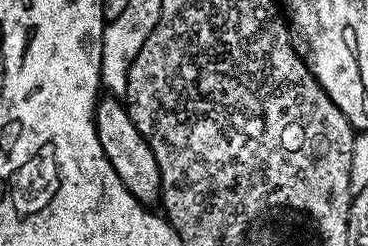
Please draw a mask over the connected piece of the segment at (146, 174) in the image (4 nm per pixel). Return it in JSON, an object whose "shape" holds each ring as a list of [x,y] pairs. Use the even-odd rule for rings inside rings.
{"shape":[[[103,98],[99,100],[95,106],[95,129],[97,138],[101,142],[101,150],[105,150],[105,158],[109,158],[109,166],[117,170],[117,178],[121,178],[125,190],[129,190],[129,194],[133,194],[133,198],[137,198],[144,206],[158,205],[161,200],[161,170],[157,166],[157,158],[153,158],[153,150],[147,145],[145,138],[137,130],[137,126],[133,126],[133,118],[129,118],[122,99]]]}

